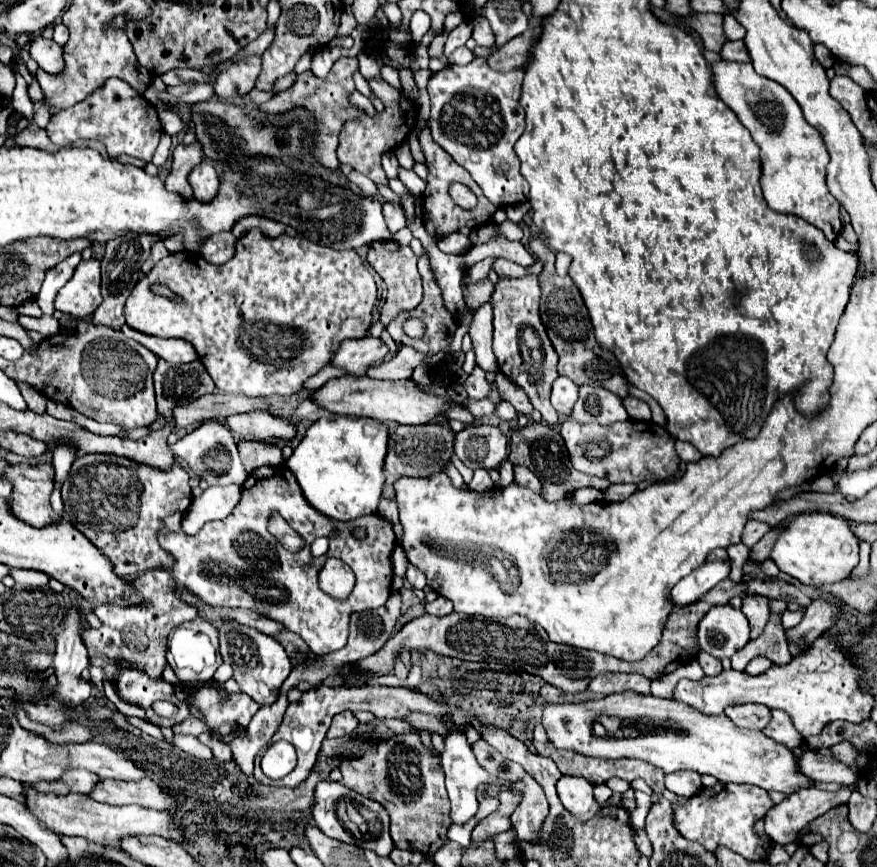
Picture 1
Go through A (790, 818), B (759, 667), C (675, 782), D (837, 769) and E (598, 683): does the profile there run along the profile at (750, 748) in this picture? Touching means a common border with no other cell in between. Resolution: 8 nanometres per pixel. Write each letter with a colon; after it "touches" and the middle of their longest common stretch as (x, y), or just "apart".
A: touches (800, 790)
B: apart
C: touches (685, 769)
D: touches (802, 771)
E: touches (623, 693)

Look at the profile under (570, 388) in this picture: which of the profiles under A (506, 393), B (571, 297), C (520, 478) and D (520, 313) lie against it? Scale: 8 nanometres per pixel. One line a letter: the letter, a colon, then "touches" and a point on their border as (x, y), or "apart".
A: apart
B: touches (570, 380)
C: apart
D: touches (550, 401)

